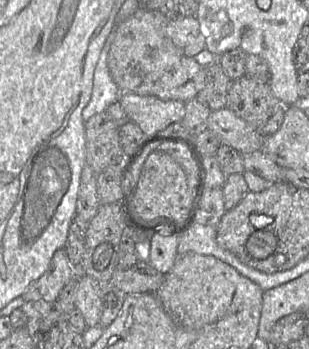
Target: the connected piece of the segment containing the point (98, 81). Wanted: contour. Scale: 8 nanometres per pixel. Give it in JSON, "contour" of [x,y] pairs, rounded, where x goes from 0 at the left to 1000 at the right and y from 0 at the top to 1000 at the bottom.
{"contour":[[[369,80],[353,97],[304,201],[298,269],[285,298],[265,315],[265,338],[278,350],[294,332],[327,324],[382,289],[388,255],[366,232],[350,195],[350,152],[369,106]]]}

